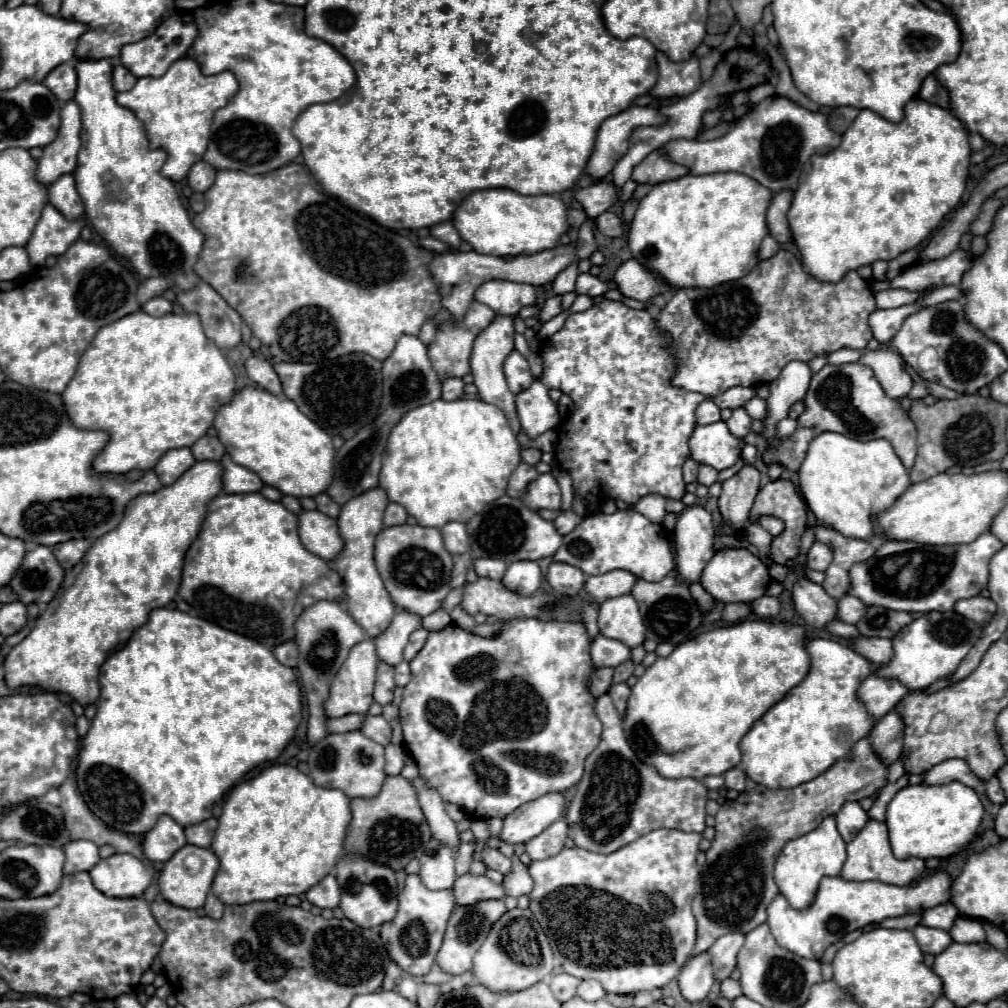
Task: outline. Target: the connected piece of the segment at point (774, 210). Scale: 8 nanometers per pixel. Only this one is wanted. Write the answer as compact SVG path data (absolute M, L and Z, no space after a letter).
M782 190L782 192L774 194L774 200L772 200L770 208L768 208L770 234L782 244L790 244L792 242L792 232L790 232L788 218L786 218L790 202L792 202L792 192L790 190Z

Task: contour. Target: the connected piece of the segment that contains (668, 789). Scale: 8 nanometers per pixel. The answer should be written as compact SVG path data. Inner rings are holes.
M602 694L594 702L594 712L598 720L602 722L602 736L596 750L586 758L586 768L582 780L576 784L576 794L568 804L568 826L570 826L570 838L578 848L598 852L598 854L610 854L614 850L620 850L622 846L638 840L640 836L658 830L658 828L670 828L670 830L682 830L682 832L702 832L706 828L706 802L708 802L708 790L700 780L694 778L662 778L654 766L644 764L638 760L634 750L630 748L624 730L622 720L612 704L612 698L608 694Z

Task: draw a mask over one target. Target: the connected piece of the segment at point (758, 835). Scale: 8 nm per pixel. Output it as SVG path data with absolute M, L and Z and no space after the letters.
M866 736L854 746L848 762L836 762L828 772L810 782L778 790L756 786L752 792L742 792L736 800L722 804L714 818L716 836L712 848L706 852L702 892L692 902L692 912L698 922L694 954L706 952L716 938L732 930L746 934L766 922L766 908L778 896L772 872L784 844L814 830L824 818L834 816L844 802L870 798L886 784L888 766L874 754L870 738Z

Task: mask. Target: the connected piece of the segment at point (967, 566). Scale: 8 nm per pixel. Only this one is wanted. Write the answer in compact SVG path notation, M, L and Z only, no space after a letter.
M984 532L970 544L956 546L926 546L916 542L902 540L886 540L874 554L874 558L866 562L858 562L858 566L850 568L850 590L848 594L860 598L866 606L882 606L886 610L896 612L948 612L962 598L978 596L988 586L988 562L1004 544L994 538L994 534Z

